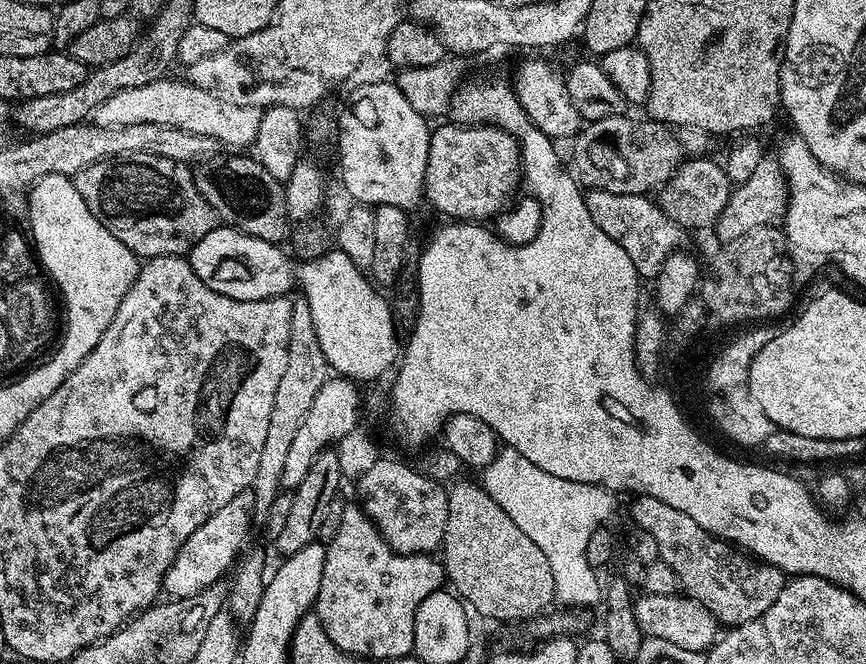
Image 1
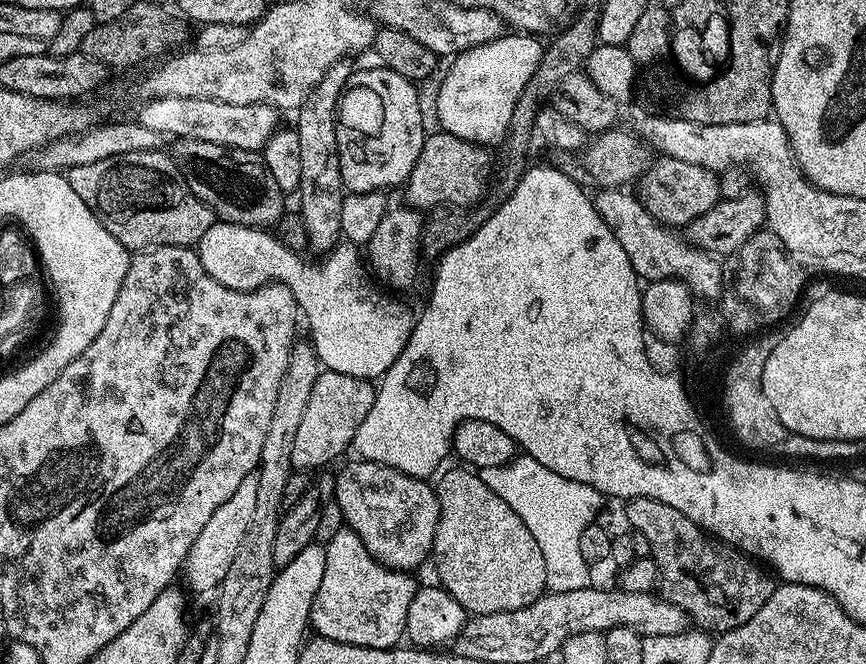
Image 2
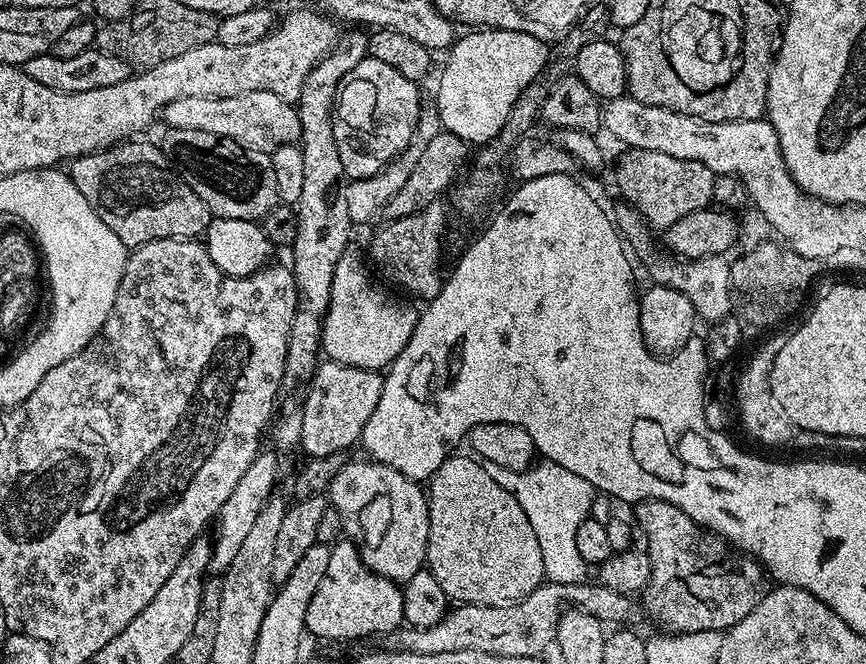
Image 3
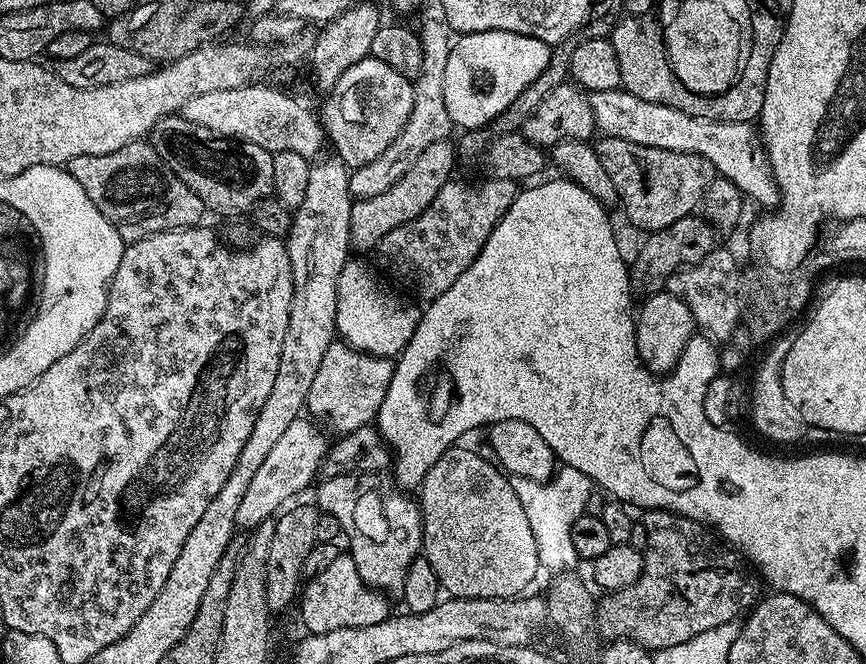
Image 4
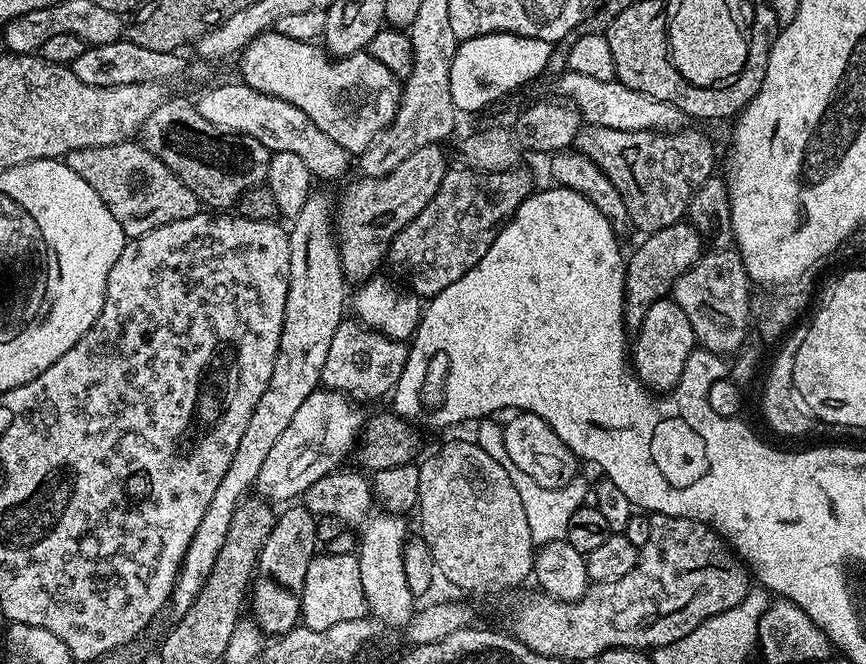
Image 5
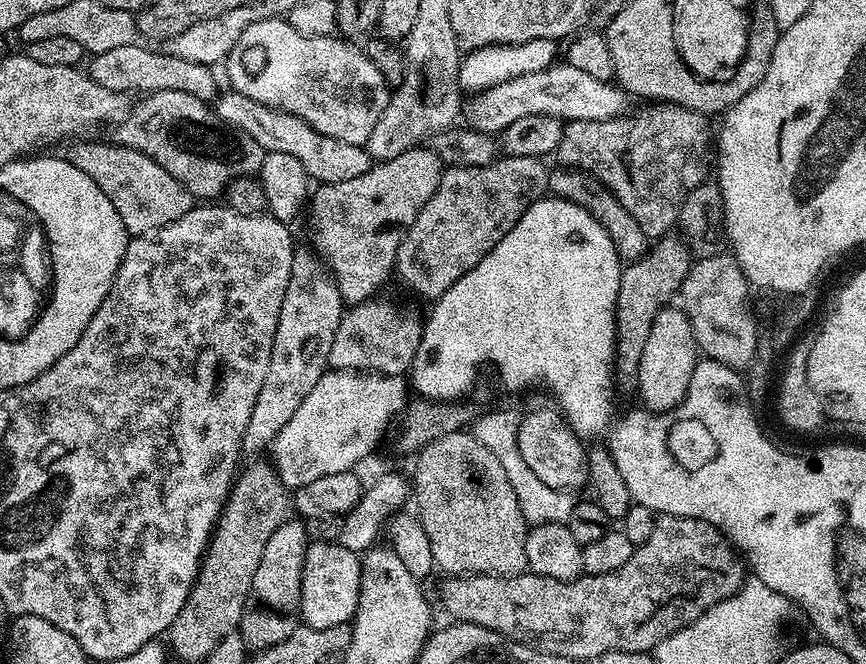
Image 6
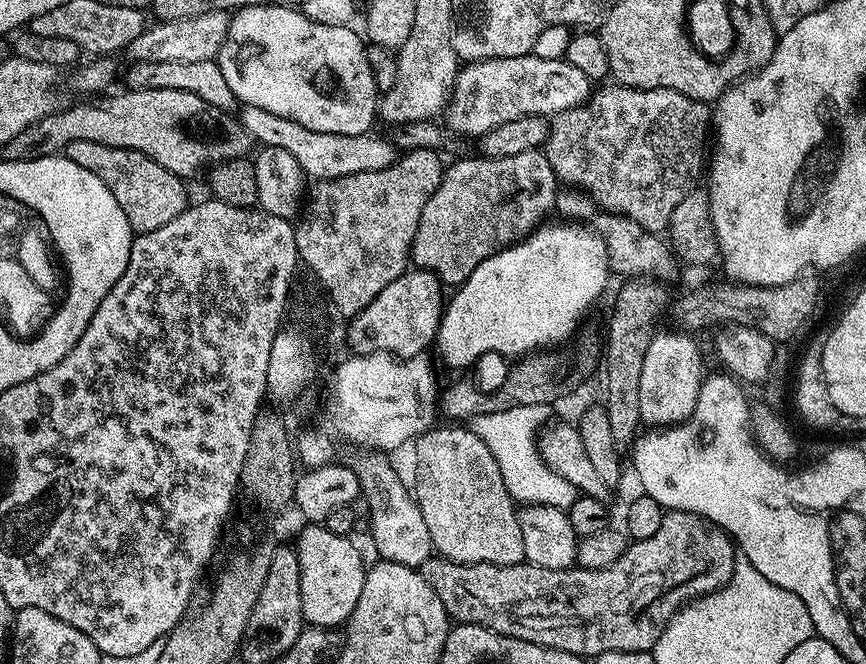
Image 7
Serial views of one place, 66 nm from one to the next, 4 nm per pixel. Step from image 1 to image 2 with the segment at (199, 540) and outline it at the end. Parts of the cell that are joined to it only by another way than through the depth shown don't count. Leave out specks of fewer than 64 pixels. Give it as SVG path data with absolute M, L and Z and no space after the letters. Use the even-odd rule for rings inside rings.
M257 473L246 474L246 478L242 478L241 484L238 485L238 490L234 490L234 494L230 494L230 498L226 498L226 502L222 502L218 510L214 510L210 522L206 522L205 528L202 529L202 534L194 538L182 569L182 576L188 579L189 589L192 587L196 592L211 592L211 594L219 589L230 567L230 562L233 561L234 554L237 553L238 546L246 535L250 518L253 517L257 491Z

